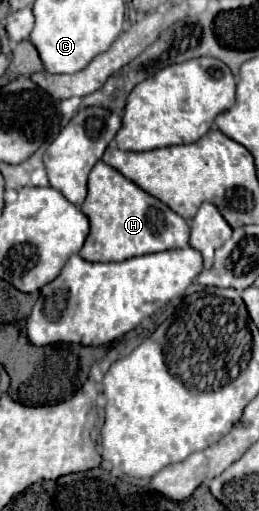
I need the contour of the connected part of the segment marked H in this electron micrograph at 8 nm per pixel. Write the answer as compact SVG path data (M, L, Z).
M98 162L88 176L88 196L80 210L90 220L90 234L80 250L80 256L88 262L120 262L188 246L188 222L104 162Z

